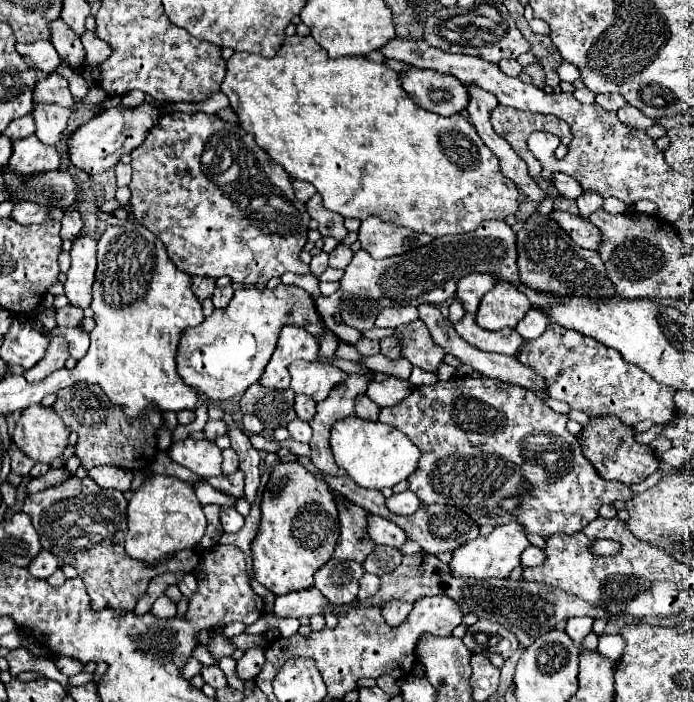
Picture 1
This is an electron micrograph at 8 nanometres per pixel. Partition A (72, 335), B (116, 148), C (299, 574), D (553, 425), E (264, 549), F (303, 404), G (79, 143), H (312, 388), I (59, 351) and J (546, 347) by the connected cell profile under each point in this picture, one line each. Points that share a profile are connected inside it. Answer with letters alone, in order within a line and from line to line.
A
B G
C E
D
F
H
I
J

